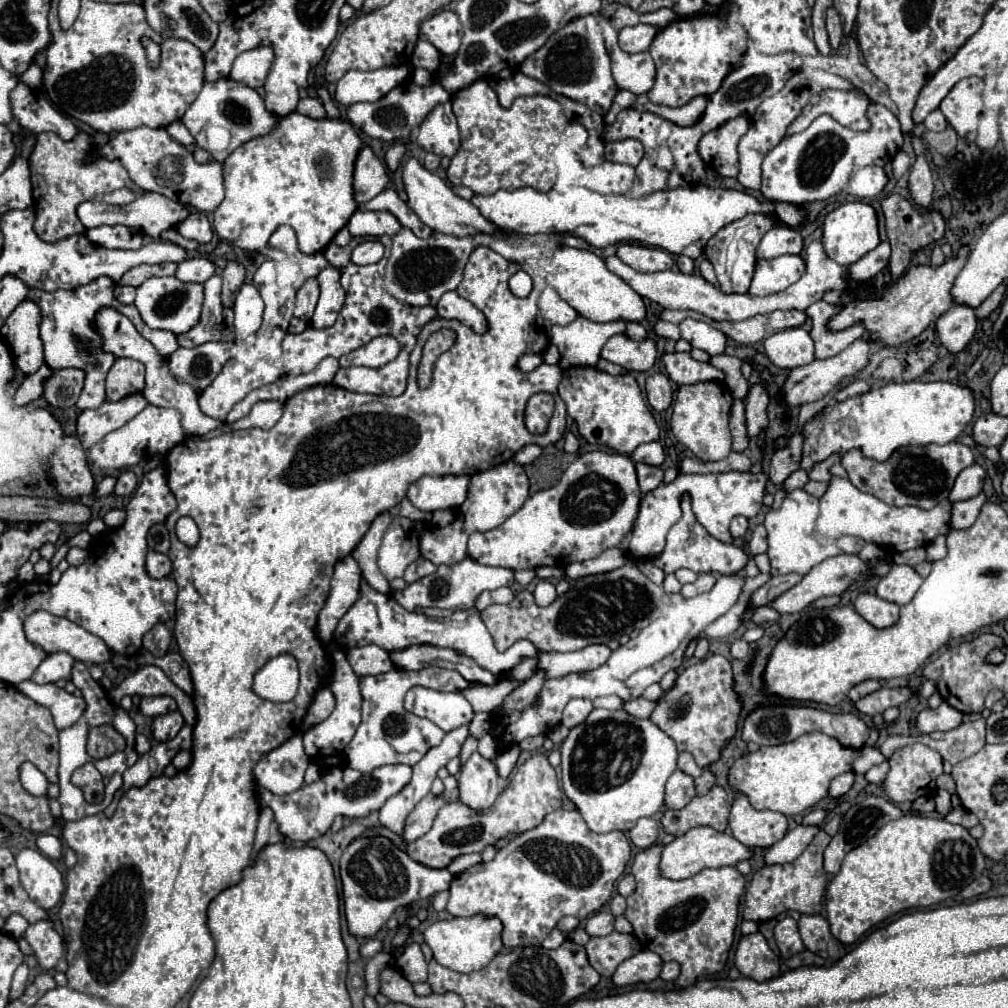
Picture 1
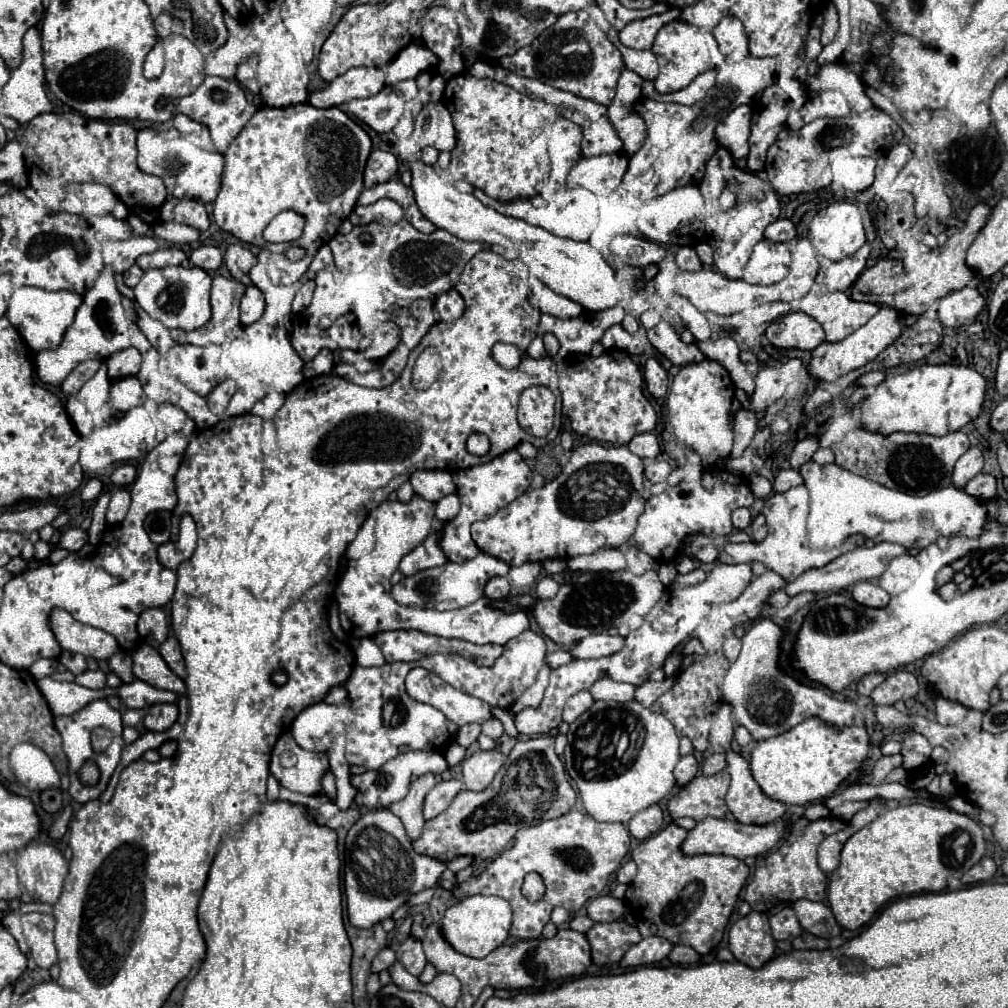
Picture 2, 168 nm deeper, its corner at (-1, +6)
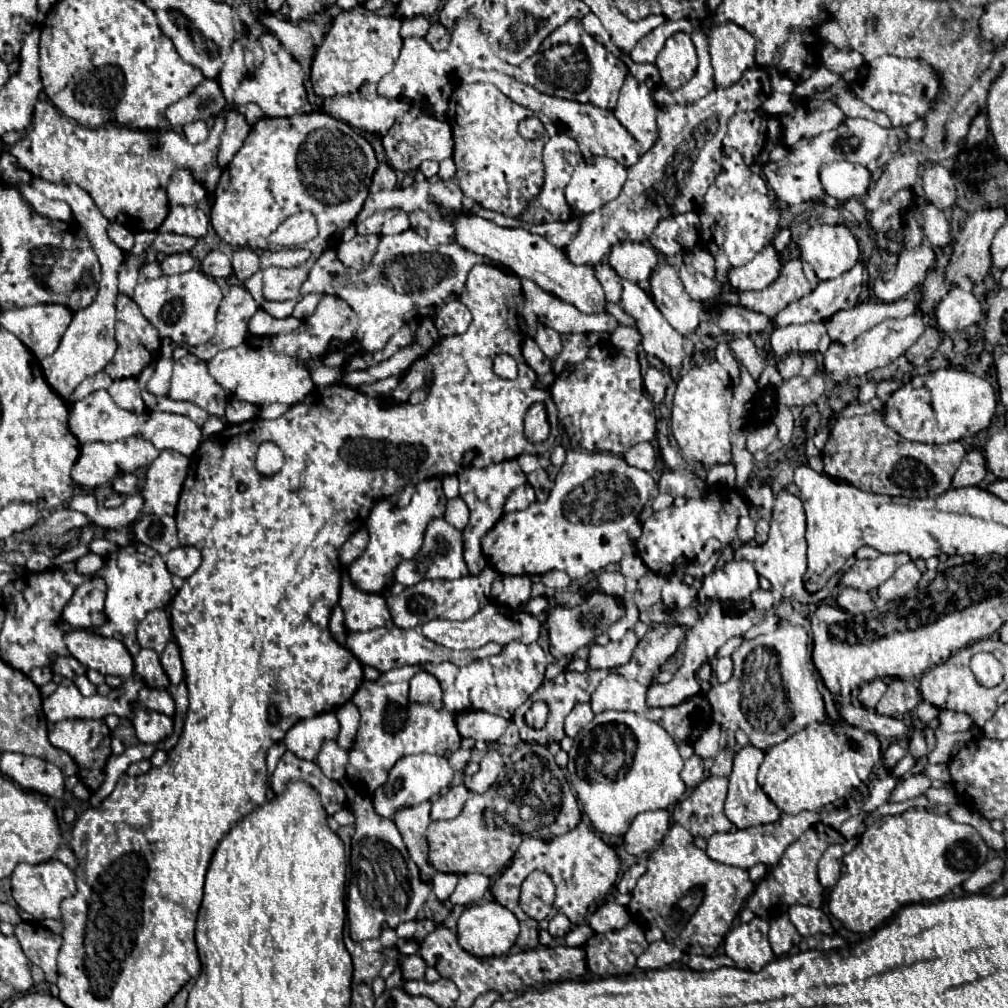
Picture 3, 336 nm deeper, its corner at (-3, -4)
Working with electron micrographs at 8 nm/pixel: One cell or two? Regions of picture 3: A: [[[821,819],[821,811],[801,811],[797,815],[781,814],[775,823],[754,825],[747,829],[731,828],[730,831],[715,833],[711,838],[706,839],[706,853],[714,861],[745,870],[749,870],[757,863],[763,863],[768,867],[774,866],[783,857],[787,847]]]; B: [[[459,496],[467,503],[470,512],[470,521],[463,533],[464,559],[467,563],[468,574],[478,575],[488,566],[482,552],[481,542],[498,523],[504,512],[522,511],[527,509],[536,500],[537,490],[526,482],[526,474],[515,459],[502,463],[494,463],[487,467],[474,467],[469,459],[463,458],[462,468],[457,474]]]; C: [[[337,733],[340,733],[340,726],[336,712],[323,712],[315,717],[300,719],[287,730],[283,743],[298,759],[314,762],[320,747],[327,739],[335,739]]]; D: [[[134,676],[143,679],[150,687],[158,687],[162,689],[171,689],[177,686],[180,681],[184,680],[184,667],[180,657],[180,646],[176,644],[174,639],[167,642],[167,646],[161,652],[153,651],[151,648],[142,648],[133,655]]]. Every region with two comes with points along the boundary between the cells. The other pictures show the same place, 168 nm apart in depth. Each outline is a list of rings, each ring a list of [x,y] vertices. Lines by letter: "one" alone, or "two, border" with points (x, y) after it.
A: one
B: two, border (525, 482), (517, 486), (506, 497), (502, 506), (503, 512)
C: one
D: two, border (159, 654), (160, 665), (171, 686)

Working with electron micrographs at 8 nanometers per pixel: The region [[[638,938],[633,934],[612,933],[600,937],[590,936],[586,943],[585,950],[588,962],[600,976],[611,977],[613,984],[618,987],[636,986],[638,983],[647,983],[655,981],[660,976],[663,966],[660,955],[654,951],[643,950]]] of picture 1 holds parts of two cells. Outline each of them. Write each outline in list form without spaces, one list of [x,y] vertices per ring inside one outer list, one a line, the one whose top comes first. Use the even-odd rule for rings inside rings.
[[[612,933],[600,937],[590,936],[585,950],[588,962],[600,976],[611,977],[620,963],[643,951],[638,938],[633,934]]]
[[[643,950],[620,963],[611,980],[618,987],[636,986],[638,983],[650,984],[660,976],[662,966],[660,955],[654,951]]]

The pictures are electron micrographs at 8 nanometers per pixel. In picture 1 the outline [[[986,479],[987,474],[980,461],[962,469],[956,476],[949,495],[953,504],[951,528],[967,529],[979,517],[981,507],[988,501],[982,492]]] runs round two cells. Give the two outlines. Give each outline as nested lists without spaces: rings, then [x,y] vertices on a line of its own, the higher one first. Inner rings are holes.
[[[976,461],[973,465],[969,465],[960,471],[956,476],[954,486],[949,495],[949,501],[955,504],[959,501],[964,501],[975,497],[982,492],[982,487],[987,479],[986,471],[980,463]]]
[[[980,492],[975,497],[953,504],[951,528],[967,529],[967,527],[972,526],[977,517],[979,517],[981,507],[987,501],[984,493]]]

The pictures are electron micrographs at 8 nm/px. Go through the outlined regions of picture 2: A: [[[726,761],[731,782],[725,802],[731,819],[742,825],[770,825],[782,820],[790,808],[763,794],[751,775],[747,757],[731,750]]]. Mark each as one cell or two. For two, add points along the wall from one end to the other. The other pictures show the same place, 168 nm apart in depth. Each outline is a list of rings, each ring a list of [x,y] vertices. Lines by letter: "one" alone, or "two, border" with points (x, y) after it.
A: one

